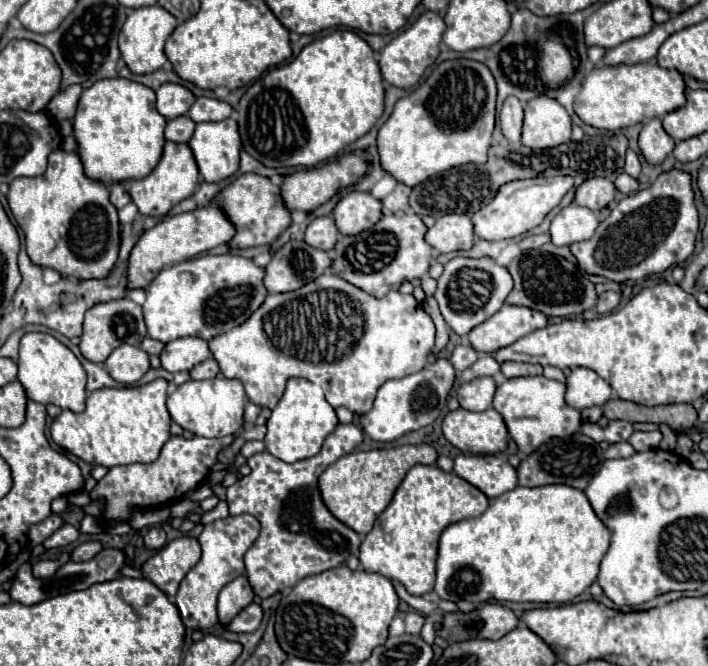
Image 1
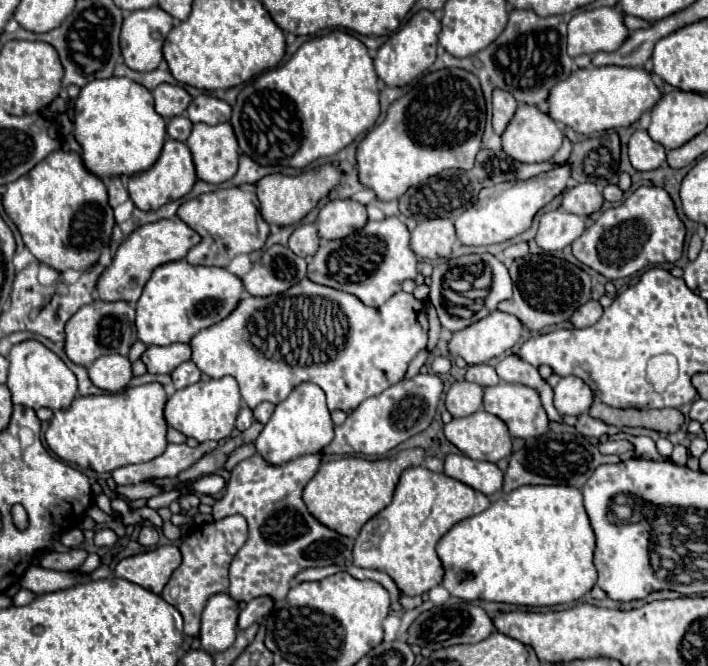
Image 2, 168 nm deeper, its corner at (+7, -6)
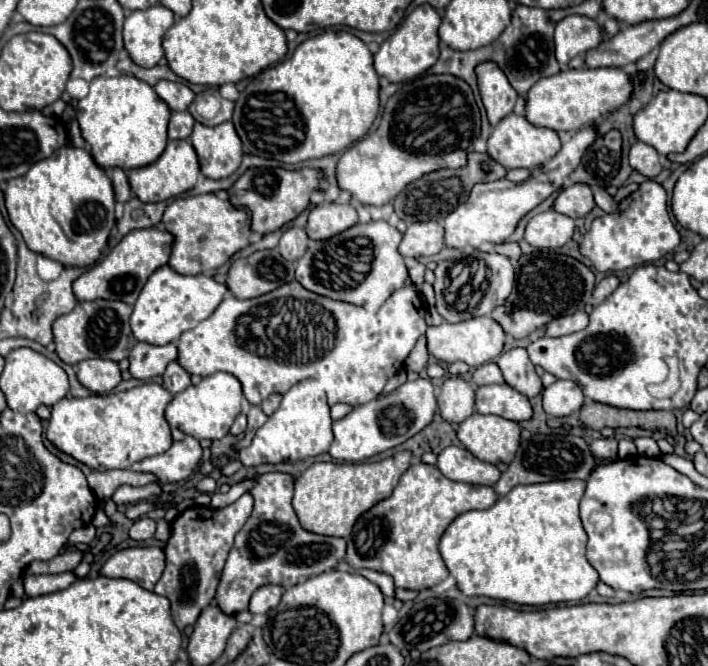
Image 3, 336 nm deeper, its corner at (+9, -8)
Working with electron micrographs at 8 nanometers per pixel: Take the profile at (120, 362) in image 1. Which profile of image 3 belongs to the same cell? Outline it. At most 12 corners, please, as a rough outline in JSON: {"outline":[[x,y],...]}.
{"outline":[[108,358],[82,360],[80,384],[108,394],[122,382],[118,364]]}

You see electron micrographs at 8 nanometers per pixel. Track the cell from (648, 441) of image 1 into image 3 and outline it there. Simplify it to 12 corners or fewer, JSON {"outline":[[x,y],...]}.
{"outline":[[600,438],[590,444],[596,458],[614,460],[618,442]]}

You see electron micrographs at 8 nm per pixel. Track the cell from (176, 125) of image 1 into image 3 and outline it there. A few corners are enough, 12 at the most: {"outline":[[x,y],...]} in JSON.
{"outline":[[172,112],[168,136],[184,140],[192,134],[190,112]]}

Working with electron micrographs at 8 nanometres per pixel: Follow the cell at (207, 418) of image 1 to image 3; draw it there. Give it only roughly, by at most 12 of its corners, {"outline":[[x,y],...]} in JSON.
{"outline":[[226,372],[202,378],[166,408],[170,428],[218,440],[240,414],[242,386]]}

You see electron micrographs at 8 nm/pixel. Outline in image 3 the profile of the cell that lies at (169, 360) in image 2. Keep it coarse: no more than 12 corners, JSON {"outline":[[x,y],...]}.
{"outline":[[138,342],[128,360],[138,380],[162,376],[176,344]]}

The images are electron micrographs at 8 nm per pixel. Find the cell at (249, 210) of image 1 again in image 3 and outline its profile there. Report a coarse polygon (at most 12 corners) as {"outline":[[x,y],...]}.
{"outline":[[216,194],[176,198],[170,268],[208,274],[250,244],[250,216]]}

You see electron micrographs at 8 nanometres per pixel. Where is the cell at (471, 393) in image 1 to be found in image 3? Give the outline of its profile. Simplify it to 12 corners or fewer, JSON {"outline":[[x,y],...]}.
{"outline":[[448,378],[438,396],[446,422],[460,424],[474,414],[474,388]]}

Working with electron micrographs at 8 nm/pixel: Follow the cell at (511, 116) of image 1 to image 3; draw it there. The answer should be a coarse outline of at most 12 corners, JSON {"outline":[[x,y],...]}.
{"outline":[[492,62],[476,68],[492,126],[514,110],[516,90]]}

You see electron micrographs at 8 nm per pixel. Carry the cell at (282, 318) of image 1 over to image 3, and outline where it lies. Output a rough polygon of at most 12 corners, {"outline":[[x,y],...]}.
{"outline":[[292,280],[180,336],[256,406],[306,378],[380,396],[426,332],[412,286],[372,314]]}

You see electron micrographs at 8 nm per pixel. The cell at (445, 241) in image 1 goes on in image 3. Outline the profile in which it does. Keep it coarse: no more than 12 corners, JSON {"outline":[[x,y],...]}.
{"outline":[[414,222],[400,242],[402,256],[434,256],[444,226]]}

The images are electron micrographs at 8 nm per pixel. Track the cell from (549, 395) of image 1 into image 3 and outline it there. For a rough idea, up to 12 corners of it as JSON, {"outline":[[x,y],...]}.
{"outline":[[508,384],[480,386],[476,410],[532,420],[530,400]]}

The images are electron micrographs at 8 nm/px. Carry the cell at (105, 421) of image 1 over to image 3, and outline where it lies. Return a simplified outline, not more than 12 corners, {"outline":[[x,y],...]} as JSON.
{"outline":[[154,382],[62,398],[46,438],[92,470],[170,448]]}

